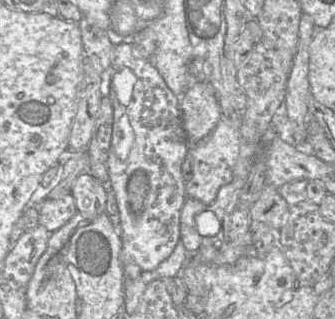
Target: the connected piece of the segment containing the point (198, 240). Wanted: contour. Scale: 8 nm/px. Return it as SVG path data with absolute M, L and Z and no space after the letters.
M187 198L180 214L181 240L190 254L197 253L204 237L198 230L198 216L208 205L194 198Z

